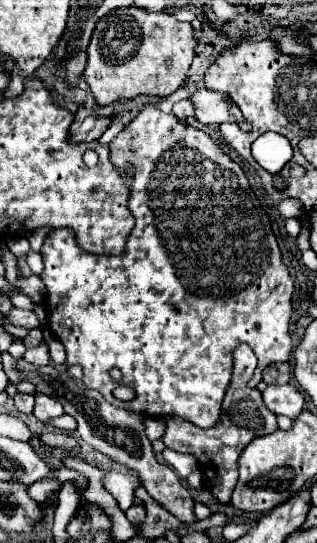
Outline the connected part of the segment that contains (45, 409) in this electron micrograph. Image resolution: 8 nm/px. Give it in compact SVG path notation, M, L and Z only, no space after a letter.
M36 392L36 406L34 406L34 416L40 420L40 422L50 422L52 418L58 418L64 414L64 408L62 404L56 400L56 398L50 398L50 396L44 396L42 392Z

